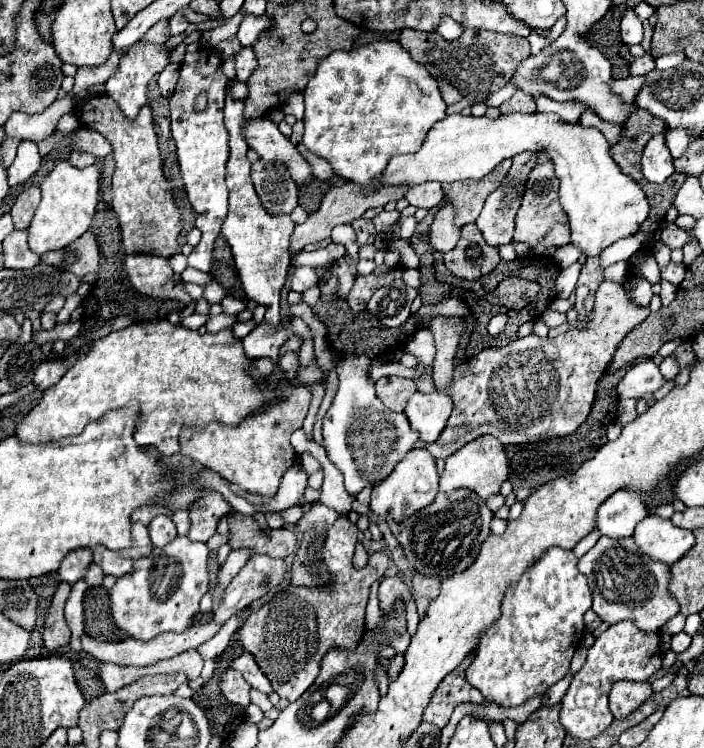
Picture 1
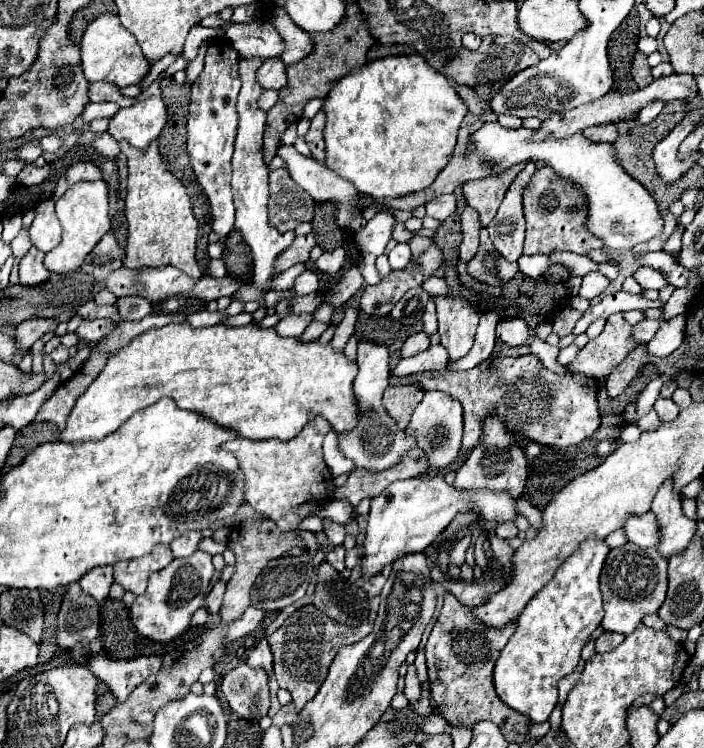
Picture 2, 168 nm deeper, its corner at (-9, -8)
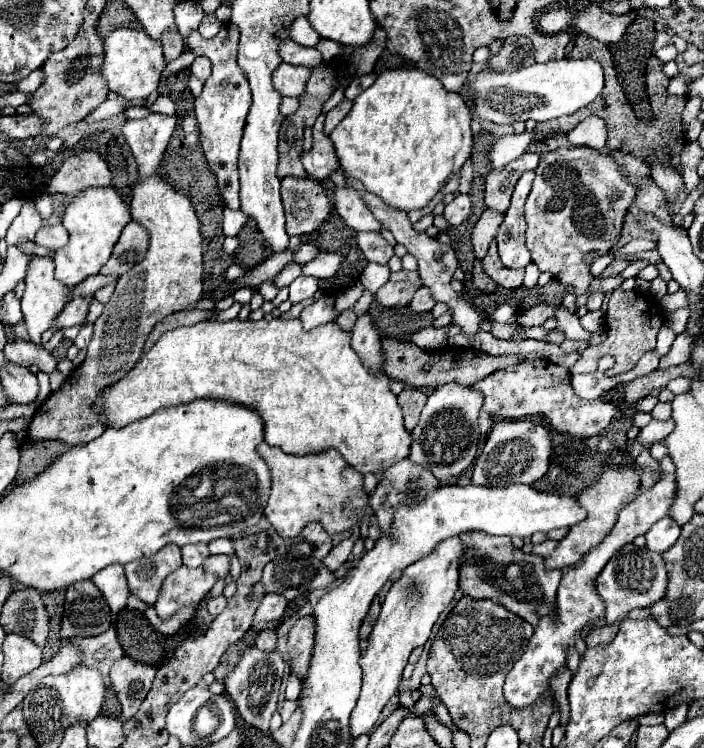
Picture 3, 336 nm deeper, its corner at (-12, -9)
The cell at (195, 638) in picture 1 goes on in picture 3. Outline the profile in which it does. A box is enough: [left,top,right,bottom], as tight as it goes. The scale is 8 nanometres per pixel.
[254,594,288,622]

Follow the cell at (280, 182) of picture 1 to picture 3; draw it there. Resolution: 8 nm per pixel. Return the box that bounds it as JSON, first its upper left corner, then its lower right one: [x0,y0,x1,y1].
[282,178,330,236]

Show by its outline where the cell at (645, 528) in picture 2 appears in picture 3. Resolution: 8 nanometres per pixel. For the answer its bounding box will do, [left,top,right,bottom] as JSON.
[646,518,680,552]

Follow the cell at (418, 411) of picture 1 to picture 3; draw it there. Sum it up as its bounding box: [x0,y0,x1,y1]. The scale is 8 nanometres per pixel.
[410,384,484,480]

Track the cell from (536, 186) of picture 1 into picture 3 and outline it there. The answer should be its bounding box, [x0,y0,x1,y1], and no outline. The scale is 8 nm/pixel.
[526,146,638,296]

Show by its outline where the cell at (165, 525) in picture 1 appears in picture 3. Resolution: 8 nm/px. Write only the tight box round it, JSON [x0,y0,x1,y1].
[182,544,210,568]

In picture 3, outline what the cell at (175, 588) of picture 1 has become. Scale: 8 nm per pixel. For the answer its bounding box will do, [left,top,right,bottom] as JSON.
[154,556,230,620]

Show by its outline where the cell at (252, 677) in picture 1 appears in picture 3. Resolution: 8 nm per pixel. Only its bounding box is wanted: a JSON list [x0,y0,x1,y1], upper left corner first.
[256,630,276,650]

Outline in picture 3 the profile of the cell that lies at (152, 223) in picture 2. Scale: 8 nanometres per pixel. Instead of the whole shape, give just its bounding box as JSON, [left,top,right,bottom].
[28,174,202,446]

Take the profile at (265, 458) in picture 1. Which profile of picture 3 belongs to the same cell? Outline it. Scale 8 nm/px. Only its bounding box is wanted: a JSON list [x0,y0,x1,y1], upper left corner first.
[258,442,370,538]

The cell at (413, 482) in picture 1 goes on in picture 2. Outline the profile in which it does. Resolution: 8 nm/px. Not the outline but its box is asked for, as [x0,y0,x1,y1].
[363,475,517,577]

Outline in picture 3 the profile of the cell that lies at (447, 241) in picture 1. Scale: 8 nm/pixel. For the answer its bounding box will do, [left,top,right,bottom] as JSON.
[472,208,504,260]

